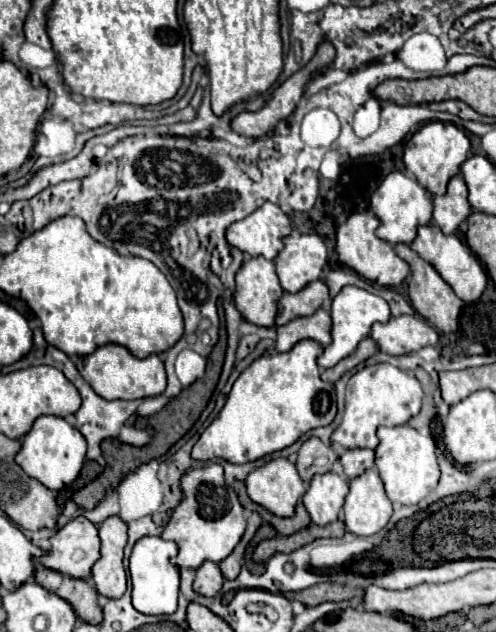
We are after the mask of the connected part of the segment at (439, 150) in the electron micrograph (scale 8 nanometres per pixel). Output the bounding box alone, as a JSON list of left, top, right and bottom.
[404,122,470,196]

